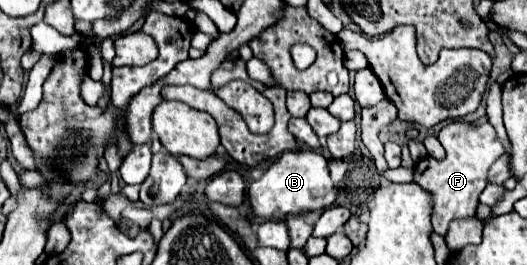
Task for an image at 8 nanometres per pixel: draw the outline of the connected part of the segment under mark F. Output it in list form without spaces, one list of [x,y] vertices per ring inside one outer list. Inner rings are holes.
[[[464,119],[452,121],[444,129],[440,129],[438,139],[446,149],[446,157],[442,161],[434,157],[420,159],[420,163],[414,165],[414,181],[434,193],[432,227],[438,235],[446,237],[452,219],[470,219],[476,215],[476,209],[480,205],[478,197],[488,185],[488,171],[492,163],[504,153],[504,147],[496,139],[492,125],[474,125]]]

